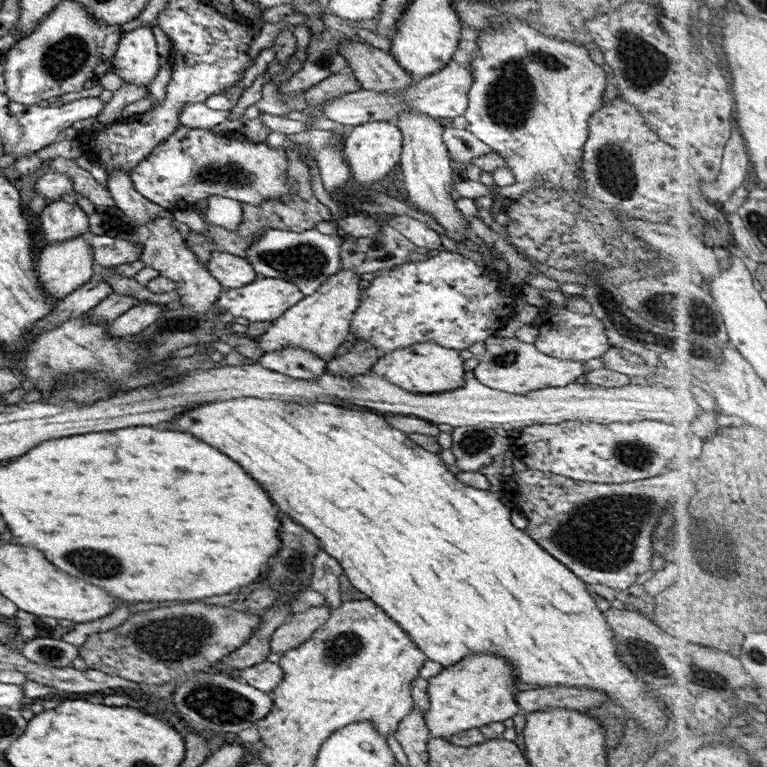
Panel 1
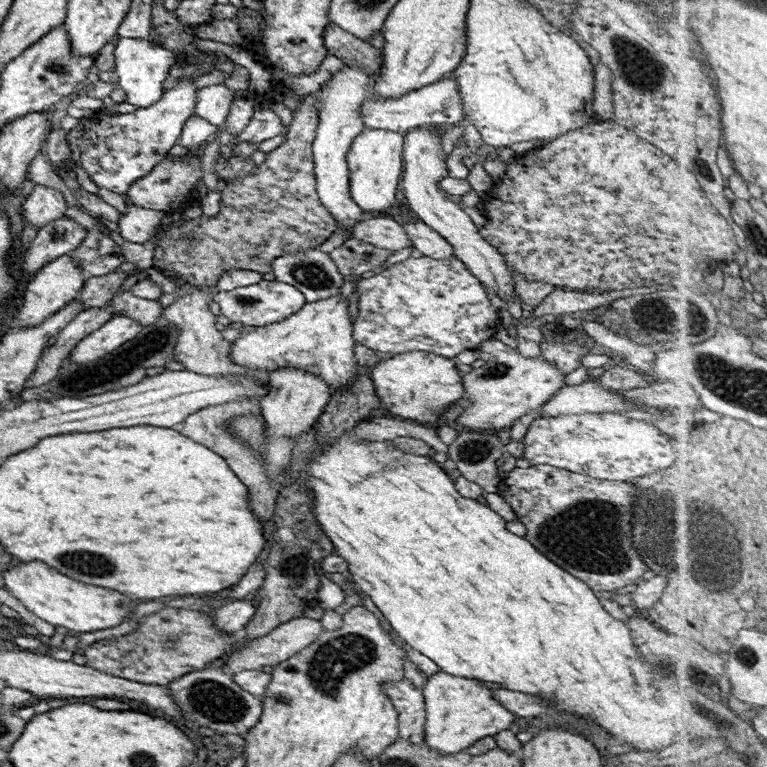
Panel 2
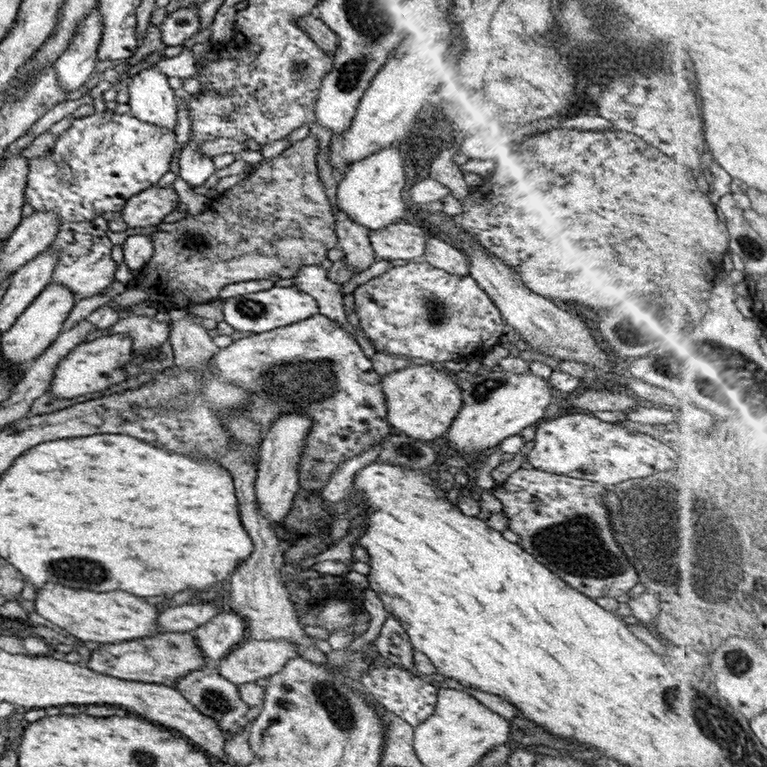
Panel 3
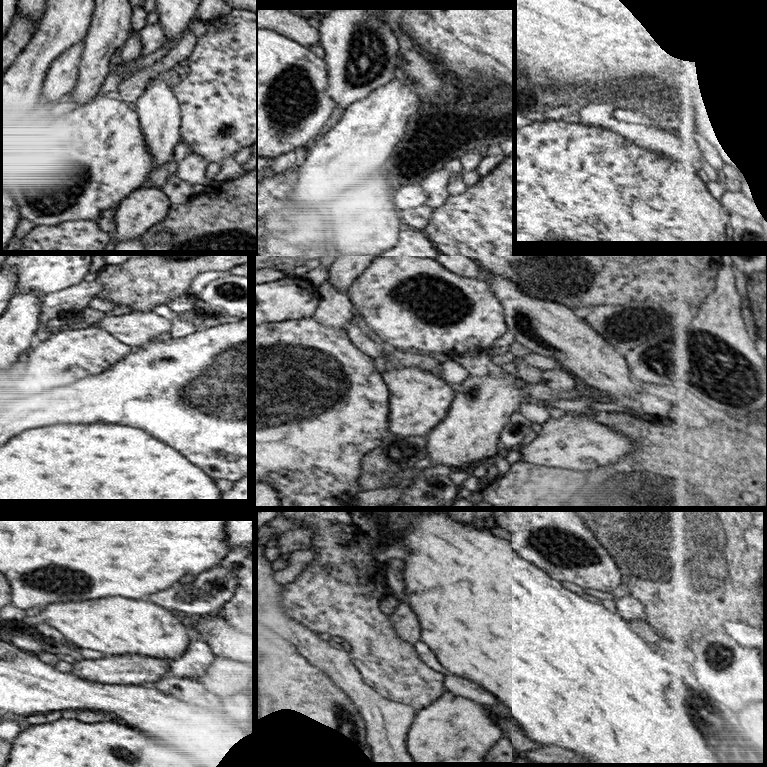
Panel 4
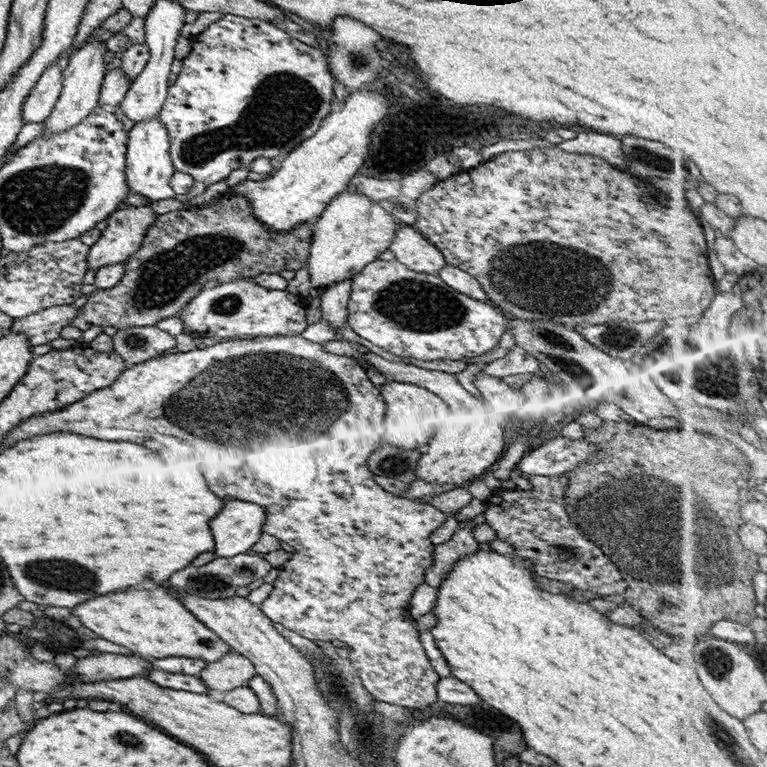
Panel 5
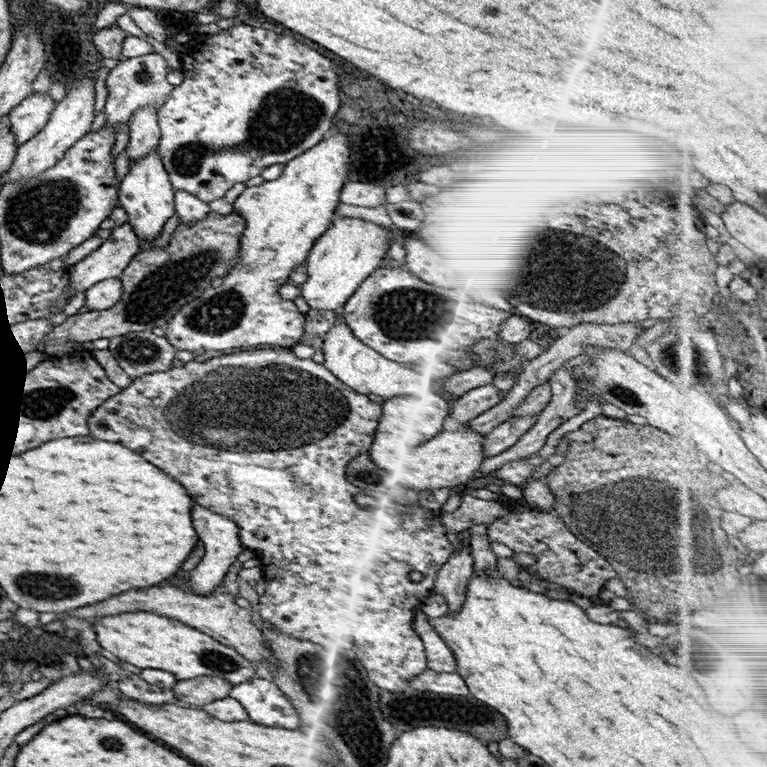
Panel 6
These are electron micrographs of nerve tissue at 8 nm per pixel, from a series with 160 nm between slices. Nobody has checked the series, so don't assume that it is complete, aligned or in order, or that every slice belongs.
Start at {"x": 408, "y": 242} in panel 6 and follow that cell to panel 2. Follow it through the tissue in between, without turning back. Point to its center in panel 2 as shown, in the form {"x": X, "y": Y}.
{"x": 384, "y": 233}

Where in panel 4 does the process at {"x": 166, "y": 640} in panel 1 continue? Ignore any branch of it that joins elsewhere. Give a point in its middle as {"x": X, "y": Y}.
{"x": 121, "y": 670}

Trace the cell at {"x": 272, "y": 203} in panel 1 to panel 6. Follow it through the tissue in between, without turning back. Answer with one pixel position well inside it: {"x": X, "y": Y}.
{"x": 155, "y": 285}

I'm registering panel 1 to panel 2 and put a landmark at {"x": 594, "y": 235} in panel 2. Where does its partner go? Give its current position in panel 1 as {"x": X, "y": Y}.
{"x": 594, "y": 235}

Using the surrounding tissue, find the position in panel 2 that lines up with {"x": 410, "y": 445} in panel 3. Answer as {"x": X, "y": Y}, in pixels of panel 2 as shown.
{"x": 407, "y": 441}

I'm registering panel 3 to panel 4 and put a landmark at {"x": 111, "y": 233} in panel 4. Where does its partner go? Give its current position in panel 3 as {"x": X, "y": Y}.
{"x": 112, "y": 243}

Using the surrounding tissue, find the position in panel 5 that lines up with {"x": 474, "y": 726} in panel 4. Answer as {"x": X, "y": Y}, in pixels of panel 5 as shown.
{"x": 477, "y": 730}

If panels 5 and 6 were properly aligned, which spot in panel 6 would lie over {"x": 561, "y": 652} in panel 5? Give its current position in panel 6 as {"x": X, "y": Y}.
{"x": 559, "y": 646}

